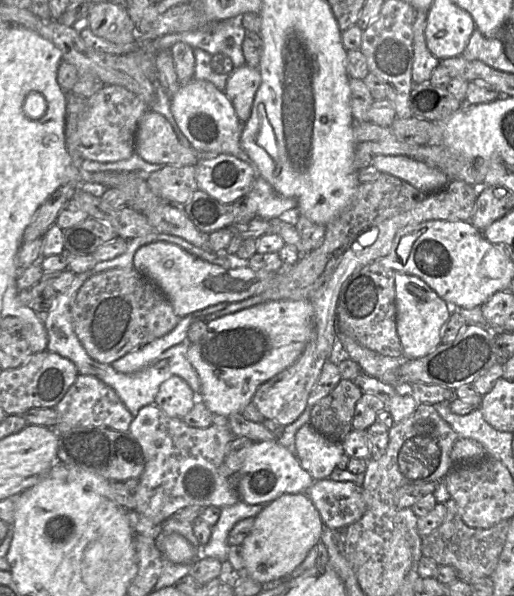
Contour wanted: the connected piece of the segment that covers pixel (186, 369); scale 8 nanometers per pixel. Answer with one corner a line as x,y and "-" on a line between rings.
184,341
181,344
173,346
163,352
146,367
131,374
117,372
111,364
109,364
109,369
103,369
103,372
100,372
100,375
90,372
81,372
80,368
76,368
79,374
93,375
111,387
117,393
118,397
124,403
129,412
136,417
141,408
154,404
155,397
162,383
174,375
185,380
192,388
194,393
199,396
201,389
200,379
196,370
187,358
189,345
190,342

